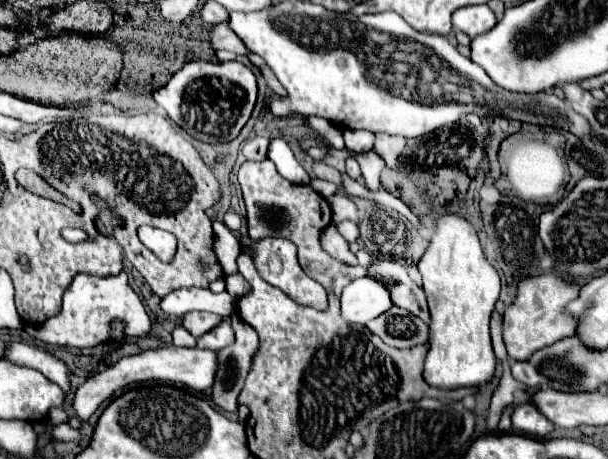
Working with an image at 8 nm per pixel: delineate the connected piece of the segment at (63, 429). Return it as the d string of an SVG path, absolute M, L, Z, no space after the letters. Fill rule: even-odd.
M57 424L51 428L53 438L57 436L57 440L79 440L79 430L69 428L69 424Z

